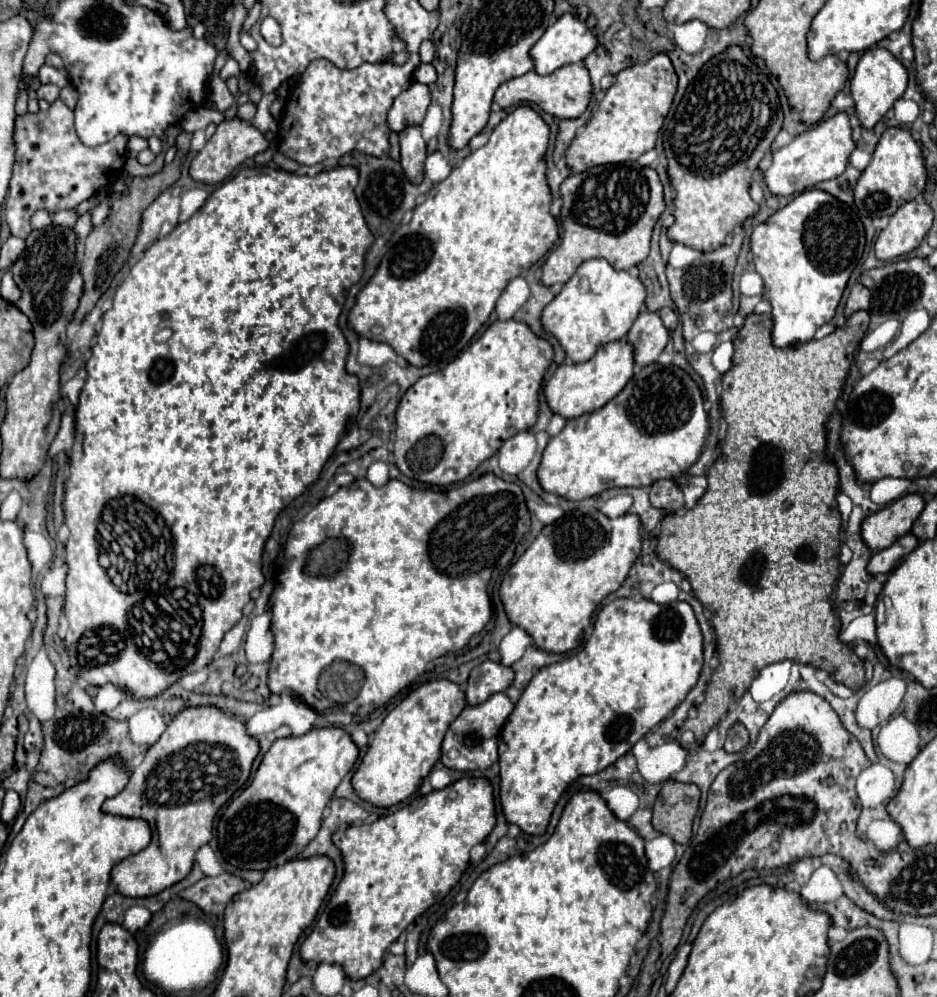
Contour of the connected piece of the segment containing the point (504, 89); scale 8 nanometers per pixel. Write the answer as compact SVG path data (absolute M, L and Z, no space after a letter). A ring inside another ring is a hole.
M572 63L556 69L550 75L538 75L530 71L522 77L510 79L508 83L496 89L494 103L498 103L502 109L510 109L514 105L538 105L544 113L556 119L576 119L586 111L590 97L592 97L592 85L586 67L582 63Z

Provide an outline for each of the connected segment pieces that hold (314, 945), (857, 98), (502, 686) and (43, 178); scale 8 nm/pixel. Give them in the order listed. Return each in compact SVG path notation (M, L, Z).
M462 777L446 789L432 791L412 803L382 815L370 825L342 827L332 835L332 843L340 849L344 861L344 875L332 893L324 915L316 921L312 933L300 945L300 959L306 963L340 965L348 979L358 981L374 973L382 965L382 957L390 943L422 915L428 907L440 903L450 889L460 881L470 861L470 849L482 843L494 829L494 793L484 777Z
M870 47L860 57L854 77L850 79L850 97L854 99L856 115L862 127L872 129L886 115L886 111L894 105L894 101L902 97L906 85L908 85L908 73L904 65L890 51L880 49L880 47Z
M484 661L470 673L466 687L468 705L484 703L484 699L490 699L494 693L506 691L512 679L514 679L514 671L510 667L504 667L494 661Z
M60 99L54 101L46 111L40 113L26 113L16 119L16 129L14 129L14 145L16 145L16 161L12 167L12 179L10 179L10 189L6 195L6 221L10 225L12 235L16 237L28 237L30 229L30 217L38 211L44 209L48 213L58 213L62 209L74 209L78 203L84 199L90 199L92 195L104 193L110 189L116 179L124 171L124 161L126 161L126 135L116 135L112 141L98 145L98 147L86 147L80 143L76 131L74 131L74 111L68 109Z

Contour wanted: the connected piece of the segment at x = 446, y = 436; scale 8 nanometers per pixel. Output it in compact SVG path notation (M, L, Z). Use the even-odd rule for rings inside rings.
M508 319L492 323L460 357L444 369L420 377L400 399L396 409L394 463L410 479L428 485L452 485L466 479L478 465L492 457L500 445L520 431L528 431L538 419L538 391L552 363L554 351L548 341L534 337L526 323Z

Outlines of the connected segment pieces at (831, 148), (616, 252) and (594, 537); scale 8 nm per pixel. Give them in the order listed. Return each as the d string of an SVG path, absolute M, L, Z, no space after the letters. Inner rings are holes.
M792 108L783 110L783 113L782 128L792 134L794 139L790 145L772 153L772 163L764 171L764 183L770 189L770 193L776 197L788 197L794 193L802 193L804 189L820 181L840 177L848 165L848 155L856 147L856 143L852 141L852 127L848 123L848 115L836 113L830 119L822 119L813 126L807 126L801 121L790 119L790 116L794 115Z
M618 163L608 167L594 167L580 175L570 175L560 185L562 195L562 241L548 255L542 265L542 283L546 287L554 283L566 283L588 259L606 259L618 271L626 271L650 253L652 227L664 211L662 183L654 169L634 163ZM578 209L578 217L574 215Z
M598 509L568 511L556 523L546 525L532 541L532 545L506 571L500 583L500 599L504 603L504 611L510 623L524 629L534 639L536 647L544 647L544 651L568 653L576 649L584 639L584 631L592 623L592 613L596 605L624 583L630 565L640 555L640 547L642 537L638 515L626 513L618 519L608 519Z

